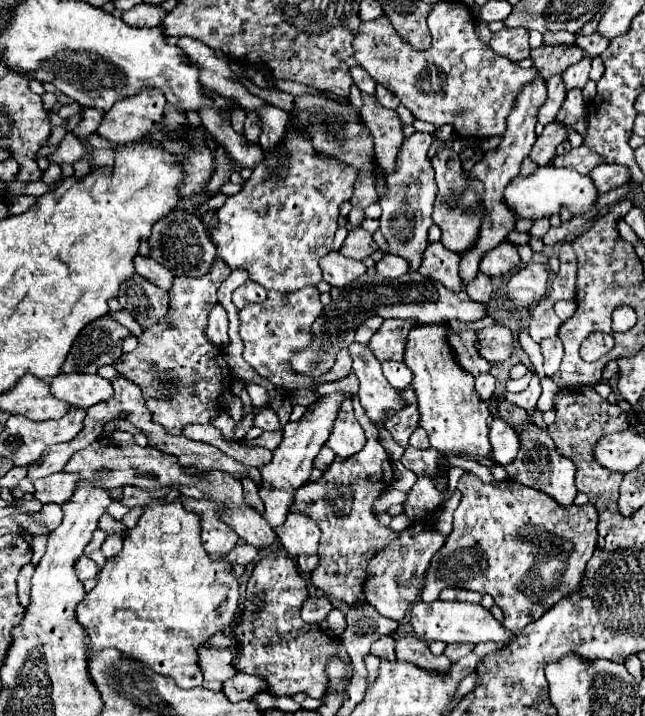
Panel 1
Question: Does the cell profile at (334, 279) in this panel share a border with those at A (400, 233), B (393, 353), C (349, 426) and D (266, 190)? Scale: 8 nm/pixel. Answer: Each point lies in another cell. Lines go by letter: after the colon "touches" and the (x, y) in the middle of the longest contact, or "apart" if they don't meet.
A: apart
B: apart
C: apart
D: touches (319, 263)

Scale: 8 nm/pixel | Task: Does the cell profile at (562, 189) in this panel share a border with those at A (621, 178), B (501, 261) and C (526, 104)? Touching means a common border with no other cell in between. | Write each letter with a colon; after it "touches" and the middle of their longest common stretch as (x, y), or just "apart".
A: touches (592, 184)
B: apart
C: touches (505, 198)

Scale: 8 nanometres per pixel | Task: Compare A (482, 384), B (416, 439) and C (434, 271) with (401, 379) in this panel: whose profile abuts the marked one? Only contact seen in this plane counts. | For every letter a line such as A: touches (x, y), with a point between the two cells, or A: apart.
A: apart
B: apart
C: apart

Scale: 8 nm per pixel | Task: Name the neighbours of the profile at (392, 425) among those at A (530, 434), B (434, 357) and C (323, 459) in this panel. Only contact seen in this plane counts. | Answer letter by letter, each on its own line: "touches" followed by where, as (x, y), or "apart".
A: apart
B: touches (416, 404)
C: apart

